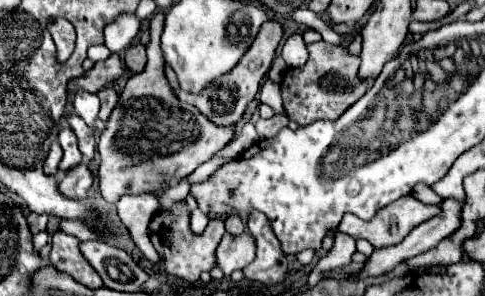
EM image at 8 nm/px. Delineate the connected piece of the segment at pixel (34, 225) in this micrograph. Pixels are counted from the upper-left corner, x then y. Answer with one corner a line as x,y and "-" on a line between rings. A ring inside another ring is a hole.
31,212
31,214
29,214
29,218
27,218
27,222
29,222
29,226
31,226
31,232
33,232
33,234
37,234
37,232
45,230
47,220
49,220
49,216
47,214
43,216
43,214
35,214
35,212

